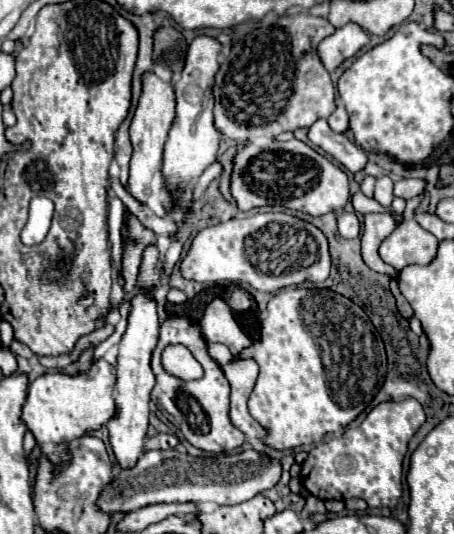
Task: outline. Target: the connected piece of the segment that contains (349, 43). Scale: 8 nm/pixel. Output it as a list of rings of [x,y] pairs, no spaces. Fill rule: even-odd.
[[[346,23],[334,31],[334,35],[322,39],[318,45],[318,55],[324,63],[324,67],[332,73],[344,59],[358,53],[366,43],[370,41],[370,35],[356,23]]]

